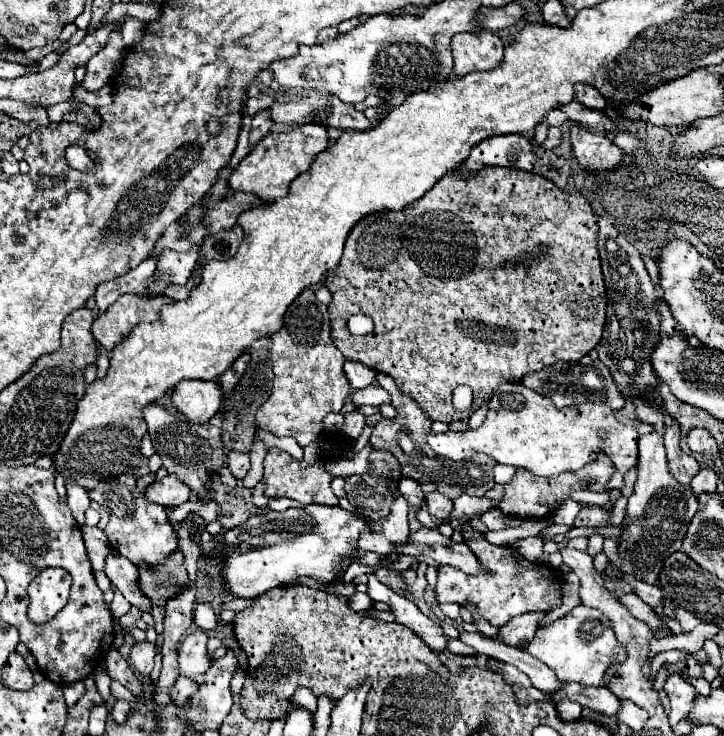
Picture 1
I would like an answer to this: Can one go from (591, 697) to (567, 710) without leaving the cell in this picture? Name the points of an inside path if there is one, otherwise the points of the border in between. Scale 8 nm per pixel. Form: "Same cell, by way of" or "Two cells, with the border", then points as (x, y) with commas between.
Two cells, with the border (555, 703), (559, 702), (560, 700), (563, 700), (564, 698), (567, 698), (568, 700), (578, 702), (578, 704), (581, 704), (583, 707)

